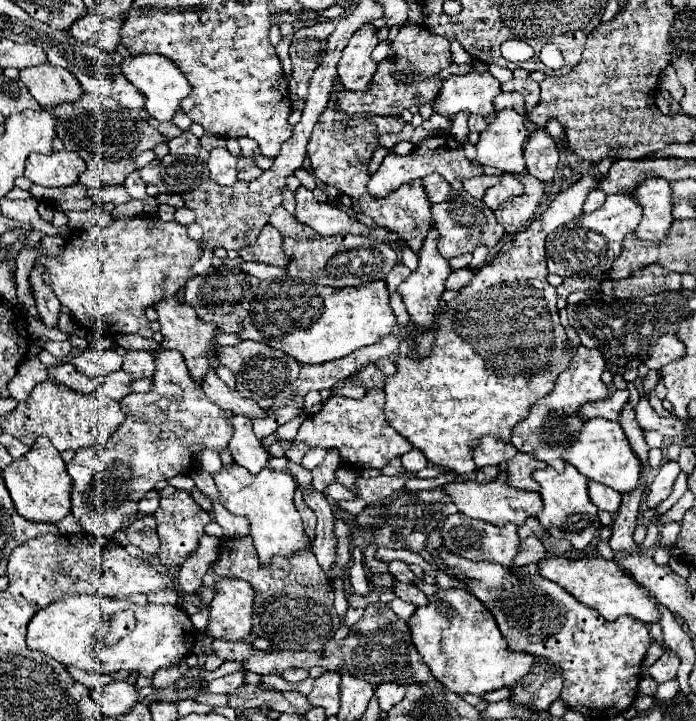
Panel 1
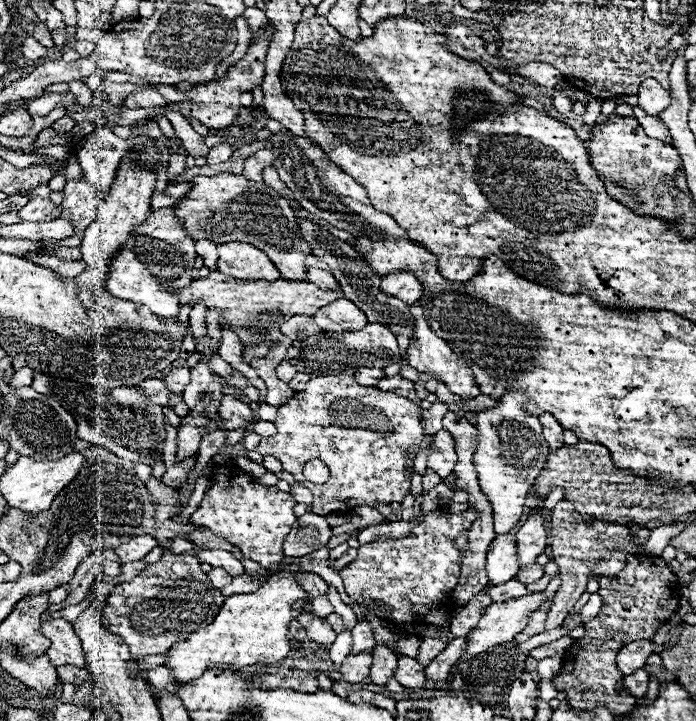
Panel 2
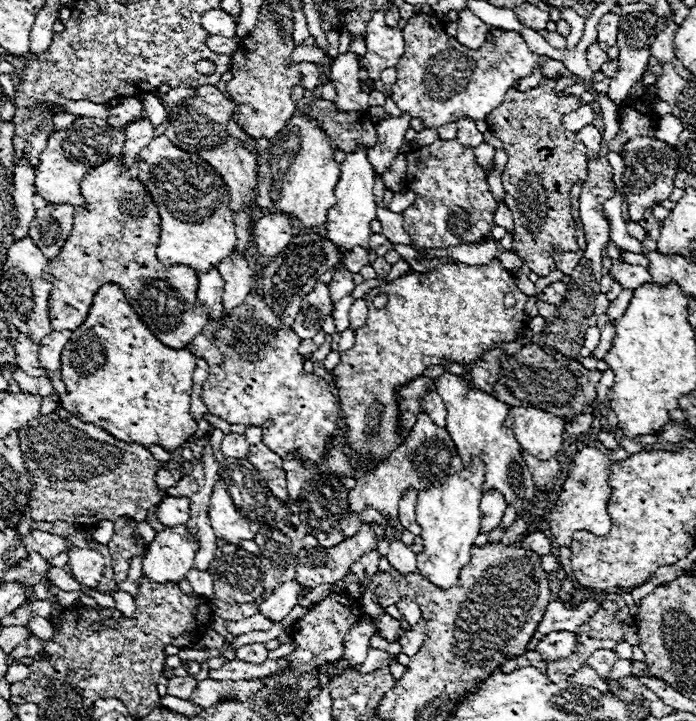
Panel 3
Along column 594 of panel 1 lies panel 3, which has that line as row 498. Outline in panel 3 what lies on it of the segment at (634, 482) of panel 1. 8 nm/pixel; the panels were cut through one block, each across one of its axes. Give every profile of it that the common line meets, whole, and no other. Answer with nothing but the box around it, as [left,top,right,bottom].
[416,456,484,588]

